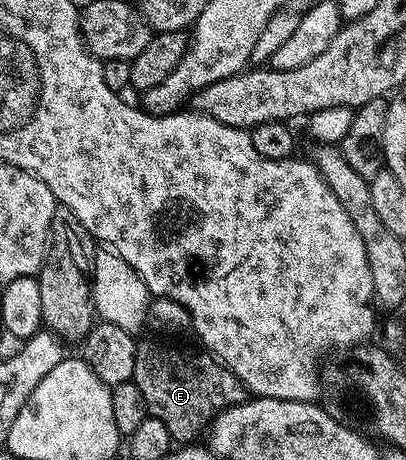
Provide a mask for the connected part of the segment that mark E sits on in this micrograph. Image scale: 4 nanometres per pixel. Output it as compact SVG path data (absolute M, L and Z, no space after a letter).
M151 338L135 344L135 377L137 388L141 388L141 396L145 396L147 413L152 418L161 420L165 428L169 428L172 443L191 444L199 433L206 431L215 420L215 415L226 410L228 406L236 406L244 401L245 387L231 370L216 360L206 349L190 350L187 346L170 346L167 342L158 342Z

